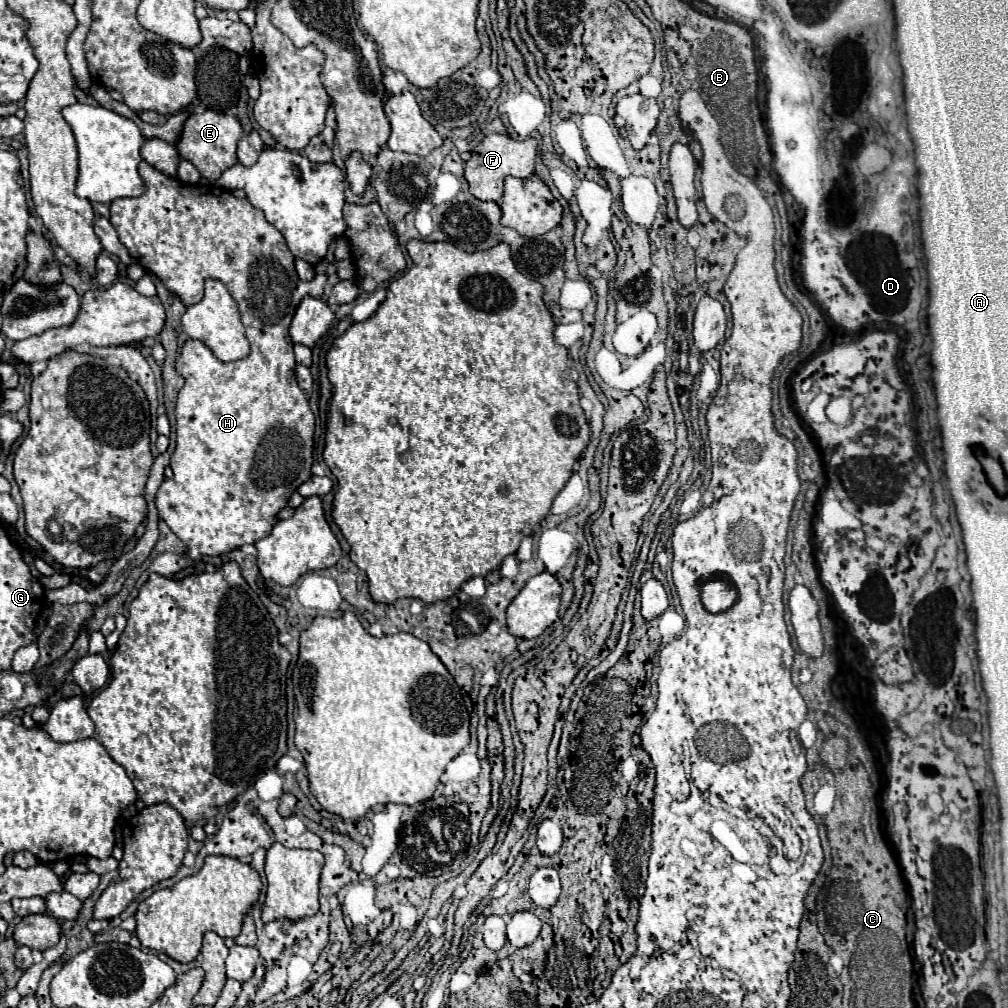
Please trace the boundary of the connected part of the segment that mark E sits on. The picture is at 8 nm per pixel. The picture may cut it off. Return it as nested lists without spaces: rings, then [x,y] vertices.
[[[206,109],[204,113],[194,113],[188,117],[184,123],[184,135],[176,147],[180,151],[180,157],[190,161],[202,173],[202,177],[208,179],[208,183],[216,183],[216,179],[220,179],[226,169],[236,165],[236,145],[242,135],[244,131],[236,117]]]

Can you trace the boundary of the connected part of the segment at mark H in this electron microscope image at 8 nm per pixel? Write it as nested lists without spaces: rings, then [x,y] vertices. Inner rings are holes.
[[[140,161],[140,167],[138,167],[138,173],[146,185],[146,191],[136,197],[136,199],[114,199],[110,203],[110,223],[114,225],[118,237],[120,237],[120,243],[128,249],[130,257],[140,263],[146,271],[154,273],[164,285],[168,291],[176,293],[182,301],[200,301],[202,297],[202,285],[206,279],[218,279],[222,281],[228,291],[232,293],[234,301],[238,303],[238,309],[240,309],[240,315],[242,315],[242,323],[244,323],[244,329],[246,329],[246,337],[250,341],[250,355],[240,359],[240,361],[232,361],[232,363],[222,363],[218,361],[212,351],[198,339],[188,339],[184,345],[182,345],[182,351],[180,355],[176,357],[176,371],[186,379],[184,387],[180,389],[178,393],[178,401],[176,401],[176,449],[172,453],[172,459],[170,459],[170,467],[174,471],[174,477],[172,479],[166,479],[160,489],[158,489],[158,495],[156,495],[156,507],[158,507],[158,515],[160,519],[166,521],[166,525],[174,531],[174,535],[178,535],[186,545],[188,545],[188,557],[190,559],[198,559],[202,555],[222,555],[222,553],[228,553],[232,549],[238,549],[240,545],[244,543],[256,543],[258,539],[266,537],[272,529],[272,525],[276,523],[276,513],[280,509],[286,507],[290,495],[308,479],[312,477],[310,473],[310,467],[312,467],[312,447],[314,447],[314,441],[312,441],[312,435],[314,435],[314,415],[308,407],[308,397],[306,393],[298,387],[296,383],[296,375],[294,375],[294,367],[296,367],[296,361],[294,361],[294,351],[292,351],[292,339],[288,335],[288,327],[290,327],[290,321],[294,317],[294,311],[298,307],[298,303],[302,301],[302,297],[306,295],[314,295],[318,293],[318,297],[322,297],[324,293],[324,287],[326,287],[326,267],[328,263],[326,261],[320,261],[316,265],[316,273],[314,273],[314,279],[312,281],[300,281],[300,277],[296,275],[296,269],[294,269],[294,257],[282,237],[282,233],[270,225],[264,217],[264,213],[260,209],[256,209],[248,199],[238,199],[234,197],[230,191],[222,189],[222,187],[216,187],[216,185],[188,185],[188,183],[180,183],[180,179],[176,177],[170,177],[170,175],[164,175],[160,171],[156,171],[152,165],[148,165],[146,161]],[[258,467],[264,469],[264,475],[266,477],[276,477],[276,481],[280,483],[268,483],[268,485],[258,485],[258,479],[256,479],[256,471]]]

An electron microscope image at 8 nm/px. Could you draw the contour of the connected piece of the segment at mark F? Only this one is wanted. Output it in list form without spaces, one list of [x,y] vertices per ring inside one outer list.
[[[486,135],[474,149],[472,157],[464,163],[464,179],[468,183],[470,193],[480,201],[498,201],[502,197],[502,185],[508,175],[514,177],[530,177],[534,173],[536,159],[536,139],[514,141],[508,135]]]

